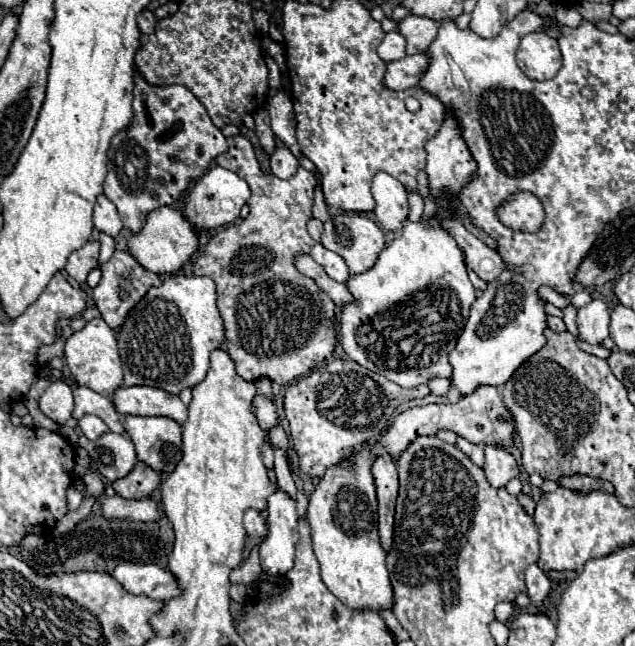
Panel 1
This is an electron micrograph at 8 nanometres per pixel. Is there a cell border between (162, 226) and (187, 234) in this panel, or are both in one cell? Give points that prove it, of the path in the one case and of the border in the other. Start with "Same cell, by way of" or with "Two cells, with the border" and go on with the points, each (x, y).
Same cell, by way of (177, 226)

